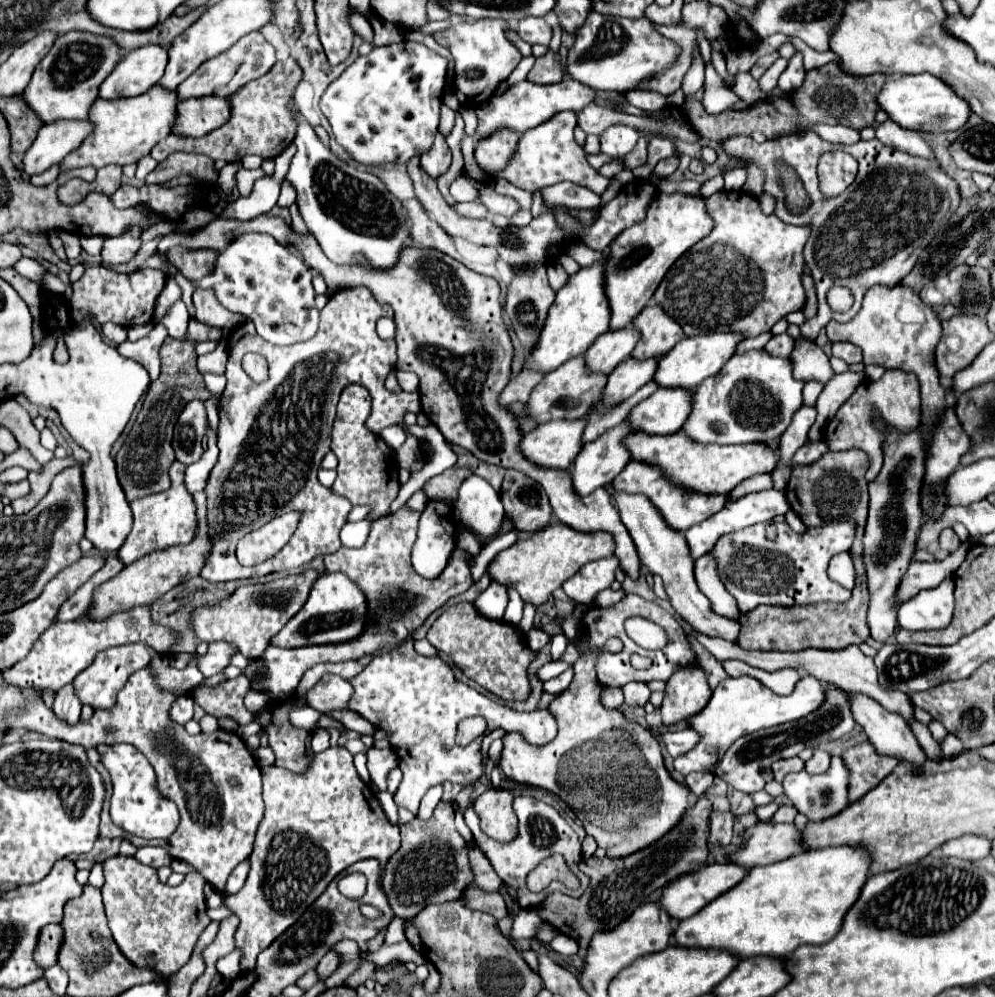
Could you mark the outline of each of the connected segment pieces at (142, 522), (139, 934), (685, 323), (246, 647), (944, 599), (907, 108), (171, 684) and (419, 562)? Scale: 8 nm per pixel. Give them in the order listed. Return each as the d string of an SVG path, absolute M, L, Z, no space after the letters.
M174 461L170 465L172 485L168 491L162 491L160 495L142 497L138 501L130 501L130 507L134 513L134 527L132 527L126 543L118 551L118 559L122 561L124 567L154 551L162 551L162 549L168 549L170 545L180 545L180 543L192 541L194 531L196 531L196 507L194 507L192 495L186 491L184 481L182 481L184 469L186 469L186 465L182 465L180 461Z
M114 855L106 859L102 865L104 865L104 879L106 879L102 885L102 897L104 897L108 927L112 931L112 937L118 949L134 967L152 969L160 977L160 981L168 981L168 977L172 977L178 969L182 969L182 965L186 965L200 933L210 923L206 915L206 903L204 903L204 891L202 891L202 887L206 885L204 877L198 873L190 873L180 885L170 887L158 881L154 867L142 865L134 857Z
M720 191L710 197L704 197L706 211L714 221L714 229L694 247L690 247L664 275L658 285L652 301L672 317L688 337L698 333L742 333L742 337L758 337L772 329L786 313L798 311L804 305L802 289L802 249L810 235L808 227L796 227L782 223L774 215L764 215L758 207L758 201L742 191Z
M308 569L300 575L286 575L280 581L272 583L240 585L232 595L220 599L218 603L194 609L190 615L190 627L194 635L204 643L224 641L238 649L238 653L242 653L248 661L258 659L268 647L268 639L278 633L282 625L290 617L294 617L294 613L298 613L300 607L306 603L308 593L318 577L320 573L316 569Z
M944 579L938 587L926 589L898 607L898 625L908 631L944 629L952 621L954 581Z
M930 73L920 75L904 75L904 77L890 77L882 91L878 93L878 107L898 123L902 129L918 131L918 133L948 133L960 129L968 117L970 107L964 99L960 99L944 81Z
M156 653L154 661L150 661L146 669L152 673L156 687L160 691L172 693L174 697L190 695L204 681L204 675L196 669L196 665L188 665L186 669L176 669L170 665L168 657L160 653Z
M430 501L420 517L418 539L412 549L412 565L422 577L438 577L454 549L452 509L442 501Z

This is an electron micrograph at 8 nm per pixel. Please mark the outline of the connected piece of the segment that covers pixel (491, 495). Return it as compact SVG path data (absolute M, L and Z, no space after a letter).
M470 475L462 481L456 509L458 519L482 537L492 537L504 519L500 495L492 489L490 483L476 475Z

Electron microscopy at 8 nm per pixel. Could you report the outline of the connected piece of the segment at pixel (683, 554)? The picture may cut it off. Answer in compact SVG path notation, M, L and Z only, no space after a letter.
M614 493L614 503L616 503L618 511L620 511L622 523L626 525L630 537L634 539L640 561L654 575L660 575L664 579L664 589L666 589L666 593L670 597L670 603L676 609L676 613L680 613L700 633L706 633L710 637L722 637L722 639L728 639L728 641L736 643L738 633L740 633L740 623L730 621L726 617L718 617L710 609L708 597L704 597L700 593L700 589L698 589L698 585L694 581L694 561L688 555L688 545L686 545L686 539L682 537L682 533L670 529L664 523L664 519L660 517L660 513L656 511L656 507L644 495Z

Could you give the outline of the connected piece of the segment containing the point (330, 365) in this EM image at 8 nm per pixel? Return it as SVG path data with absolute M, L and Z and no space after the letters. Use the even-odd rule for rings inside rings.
M350 287L336 291L326 307L320 311L320 329L316 337L304 343L294 343L288 347L274 347L262 337L258 337L254 323L248 321L228 335L228 367L226 367L226 379L228 385L220 399L220 423L218 423L218 447L220 455L210 471L210 481L206 483L206 519L210 525L210 539L212 549L206 555L206 565L202 567L200 577L206 581L230 581L230 579L248 579L248 577L260 577L272 571L288 571L290 567L300 567L308 561L312 561L318 555L328 555L340 549L338 533L346 521L348 511L352 509L350 501L346 501L340 495L334 495L328 487L322 487L316 479L316 471L320 467L322 457L330 449L330 429L334 421L336 403L340 397L340 391L348 383L362 383L368 375L368 391L372 398L372 410L366 420L366 427L373 433L379 434L382 429L390 425L400 425L404 421L404 415L408 411L420 413L420 395L418 393L392 393L384 387L384 379L388 371L396 365L396 341L382 341L376 333L376 321L384 315L394 315L390 305L380 305L372 293L366 287ZM246 353L258 353L264 355L268 361L270 377L264 383L254 383L248 373L242 369L242 357ZM288 511L300 511L302 519L298 523L296 533L288 541L286 547L282 547L280 553L266 559L260 565L244 567L236 559L236 543L244 537L246 527L258 529L270 519L274 519L280 513Z

